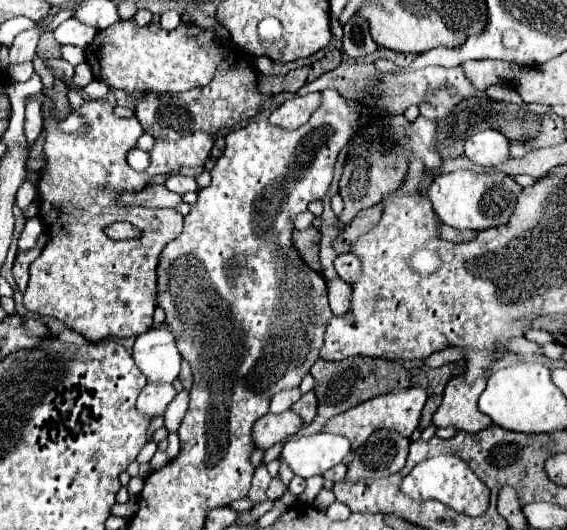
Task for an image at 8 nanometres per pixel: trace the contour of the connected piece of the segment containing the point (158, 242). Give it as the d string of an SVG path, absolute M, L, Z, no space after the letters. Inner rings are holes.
M87 99L87 101L83 103L81 115L85 117L85 125L89 127L89 131L87 131L85 135L79 135L79 133L71 133L71 135L61 133L61 131L57 129L57 123L59 123L59 121L53 121L53 119L47 121L45 167L43 167L43 173L41 173L37 191L39 191L39 201L41 201L41 203L39 203L39 217L45 221L45 225L47 225L47 229L49 229L49 233L51 233L51 239L49 239L49 243L43 247L41 255L31 263L31 279L29 279L29 287L27 287L25 295L23 295L23 297L25 297L25 307L27 307L29 311L33 311L33 313L53 315L53 317L61 319L67 327L79 331L79 333L81 333L83 337L87 337L89 341L101 341L101 339L107 339L107 337L119 337L119 339L123 339L123 337L137 337L137 335L141 335L143 331L147 331L147 329L151 327L151 323L153 323L155 297L157 297L157 261L159 261L159 253L163 251L163 247L165 247L169 241L173 241L173 239L181 233L181 229L183 229L183 215L177 213L175 209L119 207L119 197L121 197L125 191L139 191L139 189L143 189L143 187L149 183L149 179L155 177L155 175L159 175L159 173L173 175L173 173L177 173L181 167L203 167L203 165L207 163L207 159L209 159L209 153L211 153L211 147L213 147L213 137L207 135L207 133L203 133L203 131L199 131L199 133L187 135L187 137L183 137L183 139L179 139L179 141L155 141L155 147L153 147L151 153L149 153L149 161L151 161L149 167L147 167L145 171L135 171L135 169L129 167L129 163L127 163L125 157L127 157L127 151L133 149L135 143L137 143L137 139L145 133L143 127L141 127L141 123L137 121L137 117L121 119L121 117L117 117L117 115L113 113L113 107L111 107L107 101L93 101L93 99ZM117 221L127 221L127 223L131 223L135 229L141 231L141 235L135 237L135 239L123 239L123 241L109 239L109 237L105 235L105 227L111 225L111 223L117 223Z

